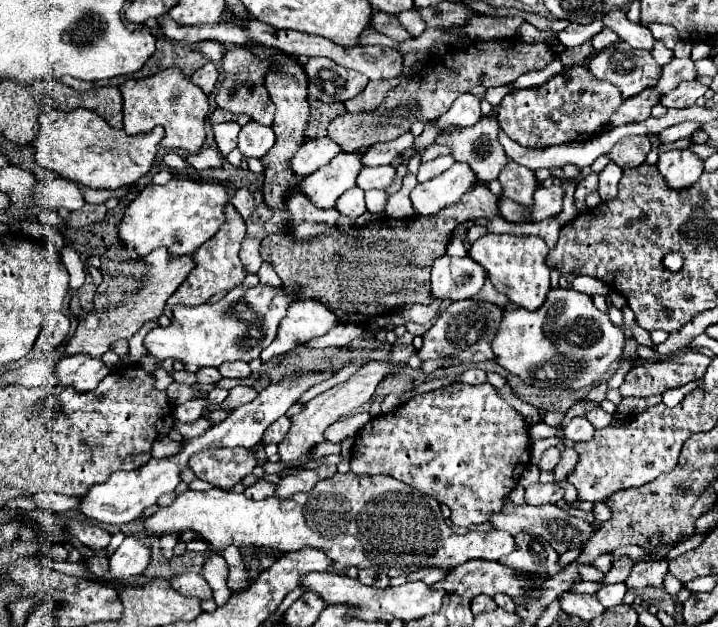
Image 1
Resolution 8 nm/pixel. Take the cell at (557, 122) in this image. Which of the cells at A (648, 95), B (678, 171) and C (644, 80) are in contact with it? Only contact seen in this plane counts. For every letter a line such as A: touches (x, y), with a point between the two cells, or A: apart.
A: touches (613, 114)
B: apart
C: touches (605, 81)

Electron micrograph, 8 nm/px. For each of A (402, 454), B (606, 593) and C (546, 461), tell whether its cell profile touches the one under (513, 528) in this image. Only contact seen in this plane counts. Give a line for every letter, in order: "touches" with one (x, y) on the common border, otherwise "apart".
A: touches (495, 512)
B: apart
C: apart

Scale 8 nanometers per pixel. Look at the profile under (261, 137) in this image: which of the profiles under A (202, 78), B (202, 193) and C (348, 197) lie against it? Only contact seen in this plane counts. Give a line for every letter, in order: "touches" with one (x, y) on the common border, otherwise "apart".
A: apart
B: apart
C: apart

